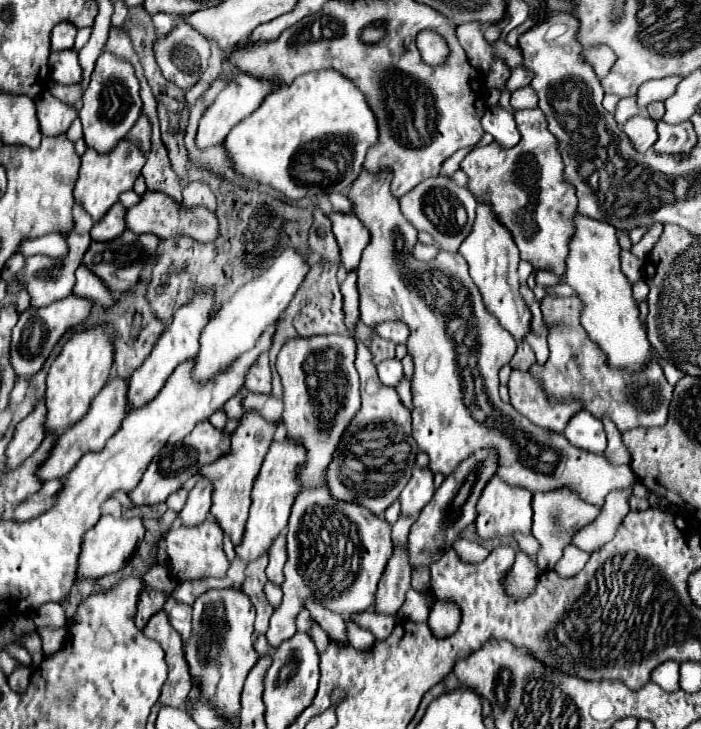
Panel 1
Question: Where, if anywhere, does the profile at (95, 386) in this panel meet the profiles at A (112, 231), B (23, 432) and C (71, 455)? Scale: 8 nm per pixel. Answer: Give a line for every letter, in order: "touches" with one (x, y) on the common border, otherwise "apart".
A: apart
B: touches (44, 417)
C: touches (89, 406)

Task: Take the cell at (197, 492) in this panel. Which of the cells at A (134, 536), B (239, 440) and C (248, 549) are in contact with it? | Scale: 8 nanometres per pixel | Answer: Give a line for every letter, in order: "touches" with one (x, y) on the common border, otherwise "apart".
A: apart
B: touches (210, 495)
C: apart

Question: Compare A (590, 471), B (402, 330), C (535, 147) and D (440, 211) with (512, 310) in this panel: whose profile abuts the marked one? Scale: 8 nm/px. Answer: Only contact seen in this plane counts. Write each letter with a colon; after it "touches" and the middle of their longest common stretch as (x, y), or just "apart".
A: touches (483, 300)
B: apart
C: touches (511, 234)
D: touches (471, 228)

